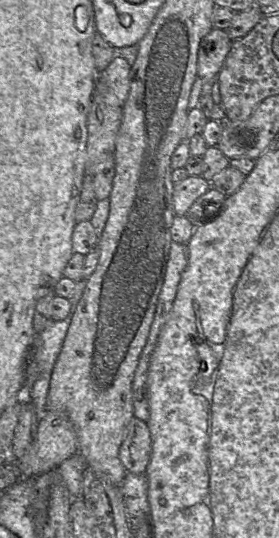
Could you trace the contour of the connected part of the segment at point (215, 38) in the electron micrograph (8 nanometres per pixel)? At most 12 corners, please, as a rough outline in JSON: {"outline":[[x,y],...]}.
{"outline":[[213,28],[202,38],[197,75],[217,77],[230,51],[226,31]]}

